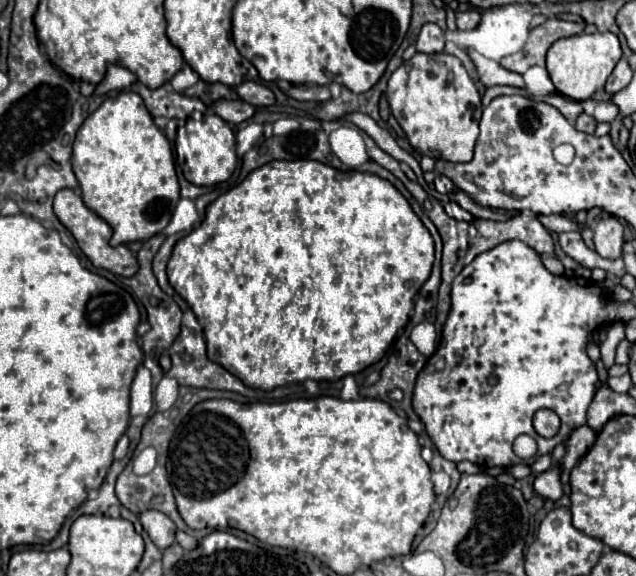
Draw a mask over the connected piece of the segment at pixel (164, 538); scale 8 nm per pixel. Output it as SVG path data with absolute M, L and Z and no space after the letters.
M149 509L149 511L141 513L139 521L141 521L143 529L147 531L147 535L151 537L151 541L153 541L159 549L167 549L171 543L175 543L175 531L177 531L177 527L175 527L175 523L173 523L167 515L163 515L161 511Z

